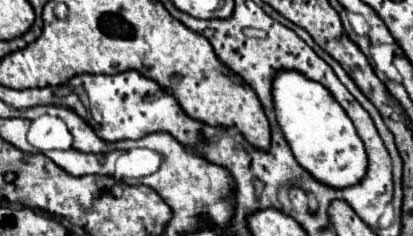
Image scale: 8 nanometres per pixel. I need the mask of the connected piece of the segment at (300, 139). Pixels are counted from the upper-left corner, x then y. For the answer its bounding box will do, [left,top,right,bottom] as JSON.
[272,72,368,190]

